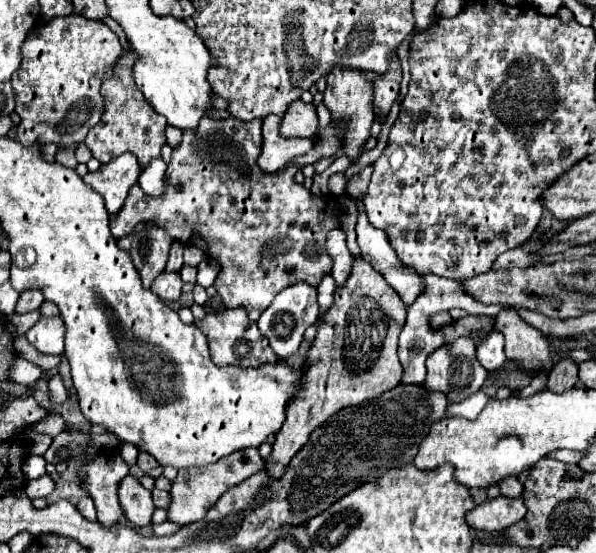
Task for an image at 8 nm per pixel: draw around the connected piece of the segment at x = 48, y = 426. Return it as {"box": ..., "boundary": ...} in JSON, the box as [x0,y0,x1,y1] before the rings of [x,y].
{"box":[31,413,65,437],"boundary":[[[51,413],[47,419],[43,419],[41,423],[33,425],[31,429],[33,429],[35,433],[47,433],[47,435],[55,437],[55,435],[59,435],[59,433],[65,429],[65,423],[63,423],[63,417],[61,417],[61,415]]]}

